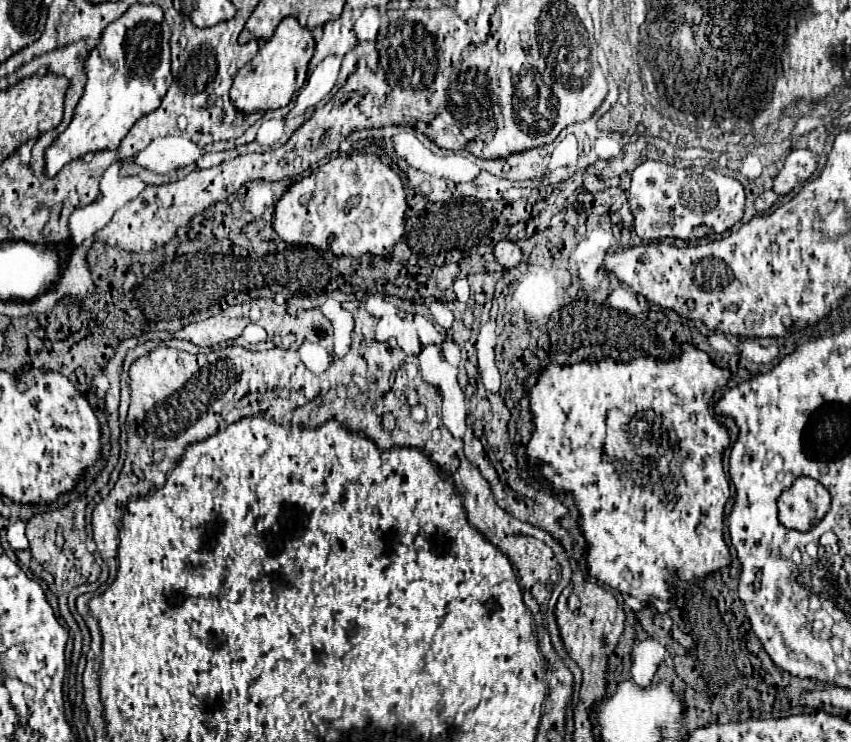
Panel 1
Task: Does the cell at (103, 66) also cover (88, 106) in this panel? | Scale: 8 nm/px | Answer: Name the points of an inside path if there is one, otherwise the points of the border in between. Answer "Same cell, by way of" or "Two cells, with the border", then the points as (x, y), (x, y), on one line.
Same cell, by way of (104, 86)

